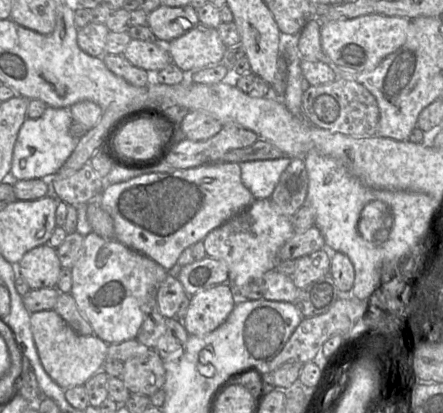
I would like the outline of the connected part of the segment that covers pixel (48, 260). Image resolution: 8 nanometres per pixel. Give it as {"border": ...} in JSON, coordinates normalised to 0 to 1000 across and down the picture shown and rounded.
{"border":[[[97,591],[56,613],[41,656],[70,702],[126,695],[140,651],[126,603]]]}

